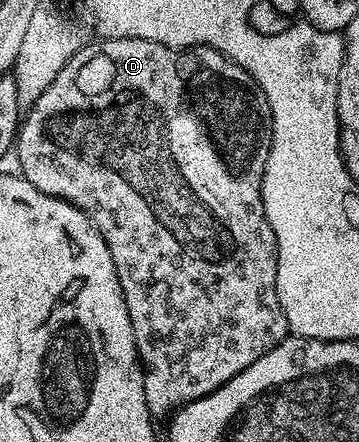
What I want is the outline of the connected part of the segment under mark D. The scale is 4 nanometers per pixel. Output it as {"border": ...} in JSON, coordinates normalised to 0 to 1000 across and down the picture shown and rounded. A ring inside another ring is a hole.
{"border":[[[290,86],[253,93],[198,127],[189,145],[178,145],[178,154],[167,154],[156,181],[145,181],[145,190],[134,190],[134,199],[123,199],[123,208],[111,208],[111,217],[70,251],[50,290],[45,337],[56,362],[56,380],[61,382],[58,400],[81,407],[100,425],[111,425],[111,434],[123,434],[134,443],[175,448],[189,462],[231,475],[256,498],[262,514],[279,525],[279,534],[290,534],[290,552],[301,552],[301,570],[312,570],[323,624],[334,633],[334,652],[351,681],[357,715],[368,724],[373,767],[384,790],[384,817],[396,824],[396,848],[401,851],[401,905],[412,914],[421,939],[482,939],[485,930],[504,919],[521,919],[529,910],[543,910],[591,887],[602,887],[616,873],[635,869],[635,860],[646,860],[646,851],[680,842],[680,833],[691,833],[691,824],[713,824],[713,814],[724,814],[724,805],[735,805],[735,796],[763,792],[769,778],[780,778],[808,756],[808,735],[791,715],[791,697],[780,697],[780,670],[769,661],[774,554],[769,552],[769,534],[758,525],[758,507],[747,507],[741,495],[735,462],[730,459],[730,410],[741,387],[747,344],[752,342],[752,278],[747,274],[741,222],[730,215],[730,197],[719,192],[716,181],[688,158],[627,131],[613,115],[591,111],[588,104],[487,109],[457,100],[435,100],[423,90],[390,90],[387,86]]]}

